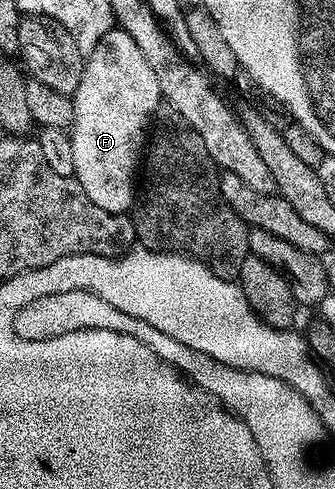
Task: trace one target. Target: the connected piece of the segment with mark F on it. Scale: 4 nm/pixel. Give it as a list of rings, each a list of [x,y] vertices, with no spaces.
[[[114,27],[109,33],[102,35],[98,47],[94,47],[94,51],[86,58],[82,83],[78,83],[78,91],[72,94],[71,99],[74,103],[74,123],[70,136],[74,147],[76,182],[102,211],[127,214],[134,204],[132,184],[135,181],[137,184],[138,181],[146,138],[149,136],[156,108],[162,103],[158,75],[154,75],[150,63],[146,63],[142,47],[138,47],[138,43],[130,39],[126,30]]]

